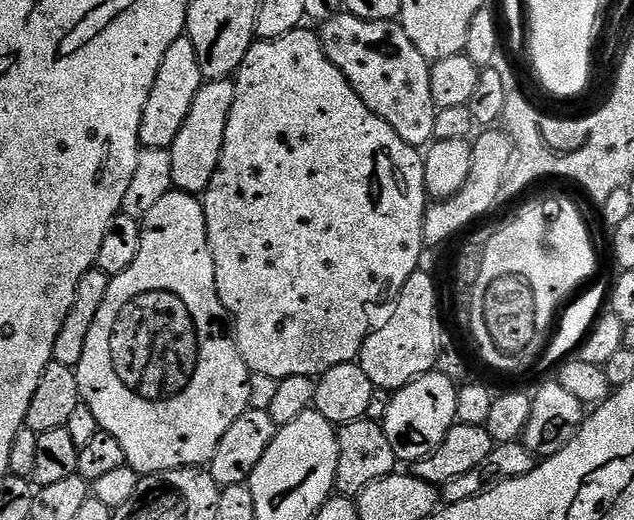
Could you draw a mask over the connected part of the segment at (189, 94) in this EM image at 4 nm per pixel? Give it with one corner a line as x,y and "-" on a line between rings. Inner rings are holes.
186,36
173,40
173,44
169,44
169,49
161,59
161,66
157,68
157,78
153,80
149,100
145,100
145,112
141,116
139,129
139,145
142,149
171,149
173,140
177,140
177,132
181,132
181,124
185,124
185,116
189,116
193,96
197,96
204,81
201,64
197,64
197,52
193,49
193,44

